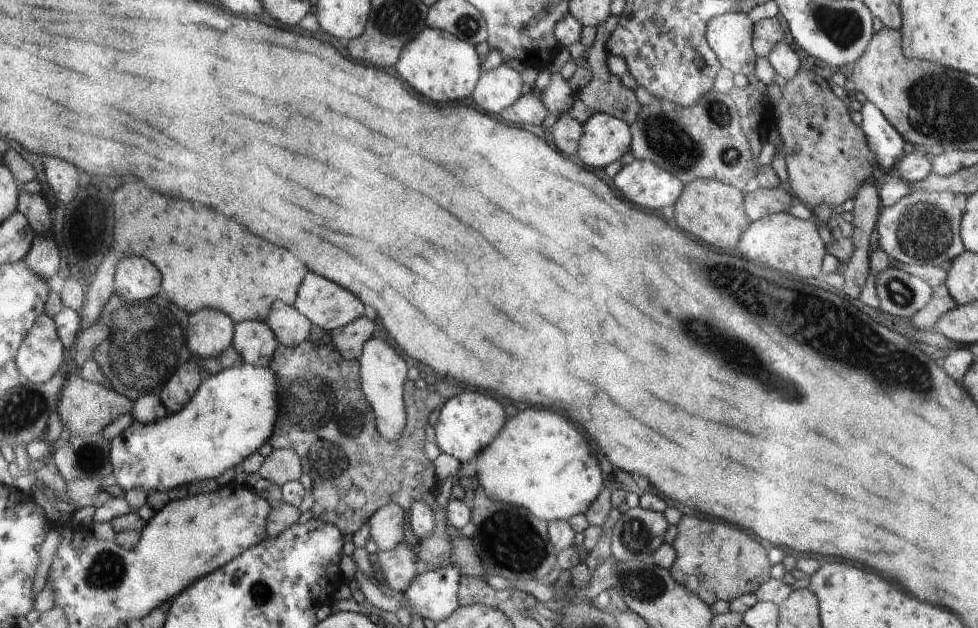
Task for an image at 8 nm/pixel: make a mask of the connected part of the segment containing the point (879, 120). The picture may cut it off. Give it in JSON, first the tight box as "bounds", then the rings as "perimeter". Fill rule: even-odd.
{"bounds":[860,101,908,173],"perimeter":[[[866,101],[860,114],[862,131],[868,147],[872,148],[873,154],[876,155],[877,164],[884,168],[884,173],[893,171],[896,162],[908,149],[904,138],[873,103]]]}

